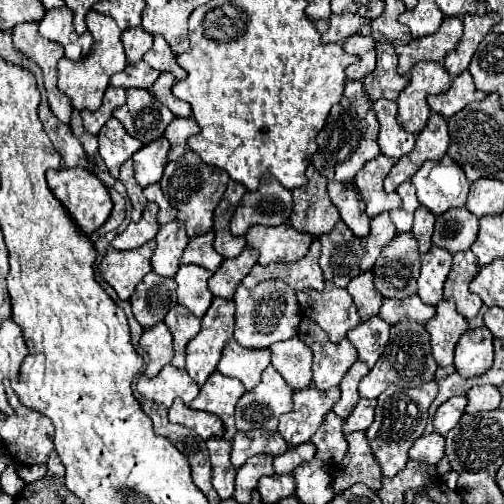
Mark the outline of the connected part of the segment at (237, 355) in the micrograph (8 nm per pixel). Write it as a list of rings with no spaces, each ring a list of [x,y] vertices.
[[[230,339],[222,351],[218,371],[226,377],[236,377],[250,391],[260,383],[262,371],[270,365],[268,349],[244,349],[234,339]]]

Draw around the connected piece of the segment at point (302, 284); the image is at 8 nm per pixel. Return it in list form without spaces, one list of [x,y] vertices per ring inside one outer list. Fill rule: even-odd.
[[[314,239],[310,245],[310,251],[304,259],[296,263],[272,263],[272,265],[254,265],[252,271],[242,279],[244,287],[256,287],[258,283],[266,279],[282,279],[288,283],[294,291],[304,291],[304,289],[324,289],[324,277],[322,269],[318,265],[320,257],[320,241]]]

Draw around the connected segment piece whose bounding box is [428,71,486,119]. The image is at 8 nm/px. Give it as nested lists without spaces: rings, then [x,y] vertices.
[[[464,71],[452,81],[452,85],[446,93],[428,97],[428,105],[430,105],[432,113],[438,113],[448,119],[448,117],[456,115],[460,109],[464,109],[470,101],[482,101],[484,97],[486,95],[474,87],[472,75],[468,71]]]

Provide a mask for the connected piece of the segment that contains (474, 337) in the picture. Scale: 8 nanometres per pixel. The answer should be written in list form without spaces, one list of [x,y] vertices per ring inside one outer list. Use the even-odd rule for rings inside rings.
[[[486,327],[466,331],[456,345],[456,371],[466,379],[484,375],[494,363],[492,341],[494,337]]]

